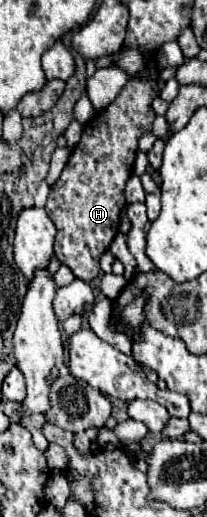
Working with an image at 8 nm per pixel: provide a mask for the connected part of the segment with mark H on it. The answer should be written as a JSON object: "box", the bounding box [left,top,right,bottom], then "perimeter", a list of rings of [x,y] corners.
{"box":[46,79,162,281],"perimeter":[[[130,79],[112,107],[96,113],[84,125],[80,143],[74,147],[60,179],[50,189],[46,213],[58,229],[54,253],[82,281],[92,281],[100,273],[100,255],[118,233],[120,213],[126,205],[124,187],[132,175],[138,139],[152,129],[152,121],[156,119],[150,105],[160,95],[160,89],[162,85],[154,81]]]}

